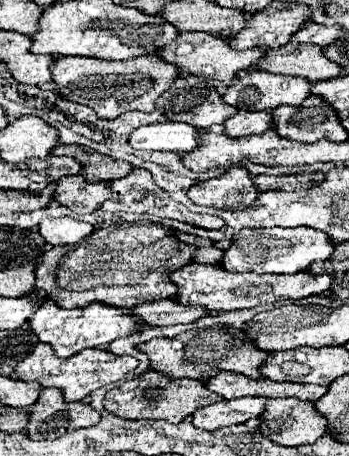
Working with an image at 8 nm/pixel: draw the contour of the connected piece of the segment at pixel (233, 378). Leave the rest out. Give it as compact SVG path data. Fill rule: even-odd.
M222 371L212 377L208 389L222 395L224 399L238 399L238 397L296 397L302 401L318 401L328 387L324 385L304 385L304 383L276 383L270 379L250 379L246 375Z

